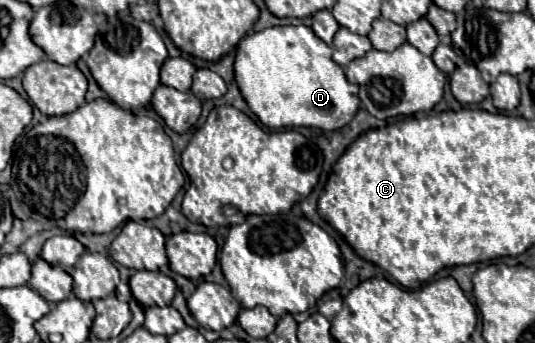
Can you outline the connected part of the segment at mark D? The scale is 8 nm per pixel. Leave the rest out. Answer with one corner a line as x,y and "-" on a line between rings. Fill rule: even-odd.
306,25
268,27
246,35
236,49
234,77
252,113
270,129
316,127
322,131
334,131
348,125
360,107
358,85
350,83
344,75
344,69
332,61
332,47
322,43
322,39
318,39

